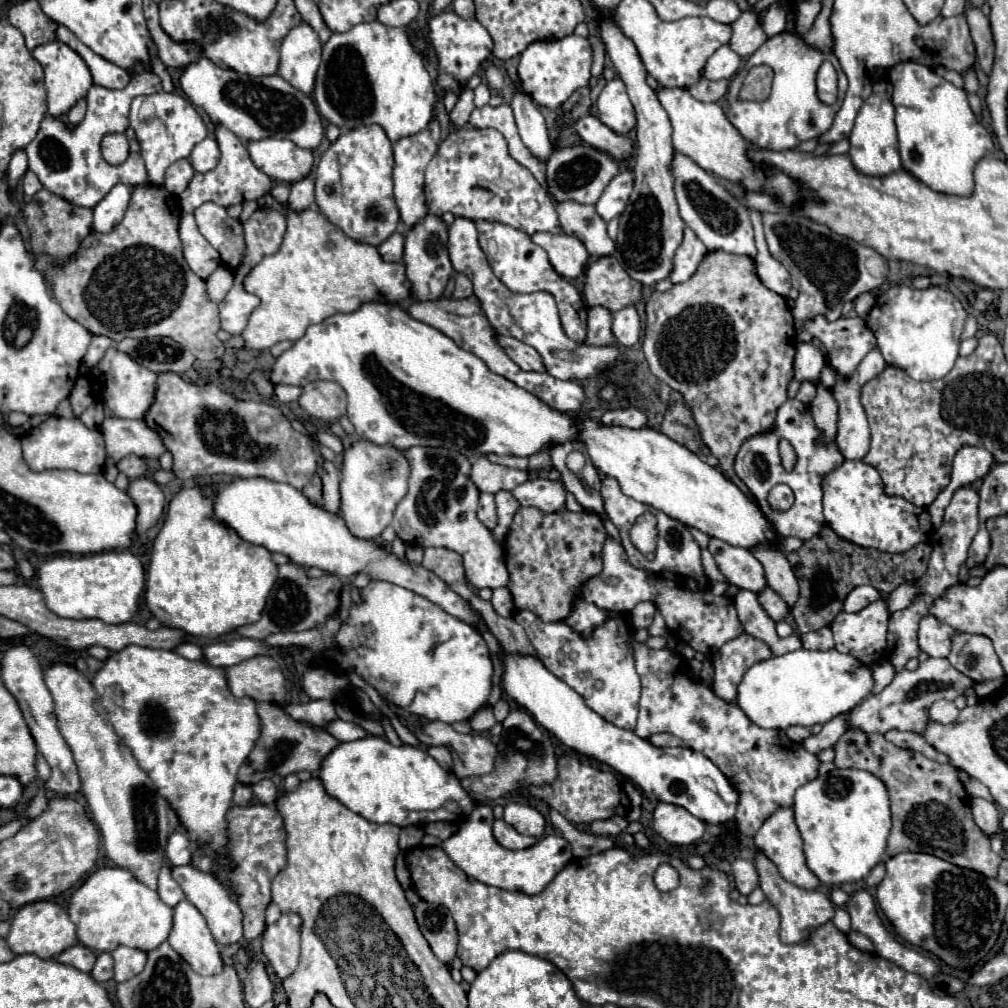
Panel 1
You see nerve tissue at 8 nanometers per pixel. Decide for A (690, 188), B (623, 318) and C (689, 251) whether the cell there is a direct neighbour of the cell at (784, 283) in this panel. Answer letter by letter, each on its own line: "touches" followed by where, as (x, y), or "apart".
A: touches (753, 234)
B: apart
C: apart

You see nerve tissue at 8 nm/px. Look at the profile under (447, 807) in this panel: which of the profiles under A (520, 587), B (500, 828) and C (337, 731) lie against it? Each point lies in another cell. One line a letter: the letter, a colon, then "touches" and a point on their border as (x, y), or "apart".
A: apart
B: apart
C: touches (353, 740)

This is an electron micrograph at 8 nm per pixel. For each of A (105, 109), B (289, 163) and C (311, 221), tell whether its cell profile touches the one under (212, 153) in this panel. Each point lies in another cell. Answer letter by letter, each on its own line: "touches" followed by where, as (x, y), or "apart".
A: apart
B: apart
C: apart

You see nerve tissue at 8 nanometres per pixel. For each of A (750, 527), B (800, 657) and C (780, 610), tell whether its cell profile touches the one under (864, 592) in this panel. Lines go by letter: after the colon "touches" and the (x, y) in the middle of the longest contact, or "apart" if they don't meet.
A: apart
B: apart
C: apart

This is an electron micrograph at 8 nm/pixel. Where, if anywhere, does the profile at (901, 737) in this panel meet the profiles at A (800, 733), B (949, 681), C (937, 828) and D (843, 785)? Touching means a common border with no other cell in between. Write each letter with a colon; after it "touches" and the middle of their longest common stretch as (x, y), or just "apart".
A: apart
B: touches (902, 730)
C: touches (914, 751)
D: apart

